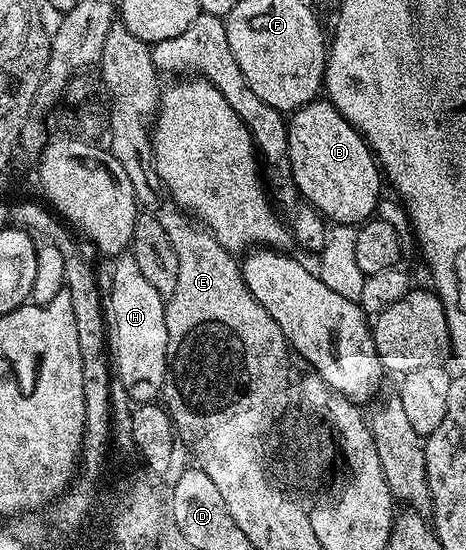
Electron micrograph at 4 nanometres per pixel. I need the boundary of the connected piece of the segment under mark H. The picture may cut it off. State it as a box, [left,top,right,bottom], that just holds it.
[104,255,166,403]

